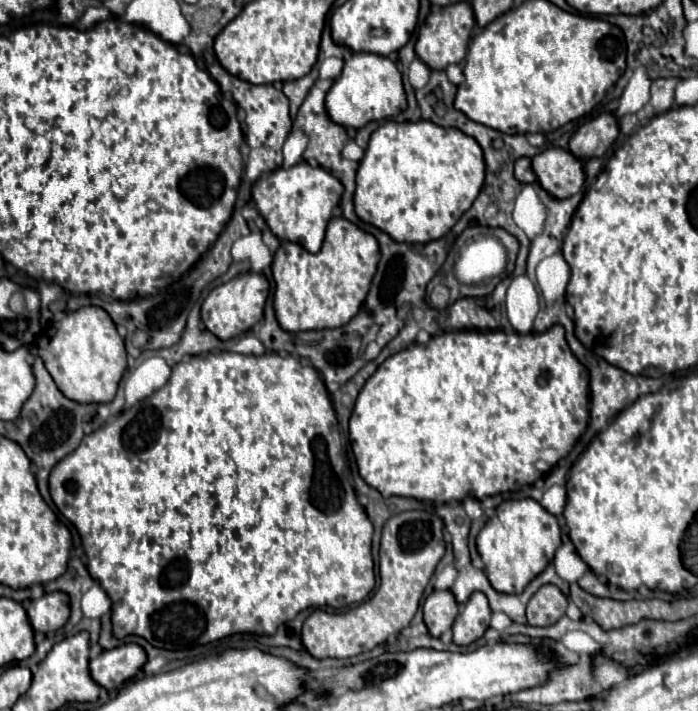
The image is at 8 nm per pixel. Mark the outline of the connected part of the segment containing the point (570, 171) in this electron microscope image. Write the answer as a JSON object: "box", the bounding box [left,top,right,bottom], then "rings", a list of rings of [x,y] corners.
{"box":[531,149,583,199],"rings":[[[547,149],[533,157],[531,163],[537,183],[555,199],[567,199],[583,185],[583,161],[573,157],[567,149]]]}

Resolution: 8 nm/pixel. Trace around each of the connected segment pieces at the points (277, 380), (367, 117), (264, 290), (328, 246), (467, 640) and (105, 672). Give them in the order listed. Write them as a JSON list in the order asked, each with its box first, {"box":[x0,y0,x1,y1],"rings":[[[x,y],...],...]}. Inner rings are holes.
[{"box":[49,353,375,651],"rings":[[[221,353],[221,355],[209,355],[205,359],[197,359],[191,357],[189,361],[181,361],[173,367],[173,375],[167,381],[165,387],[161,387],[159,391],[155,391],[153,395],[149,395],[145,401],[133,405],[131,409],[123,411],[121,415],[117,415],[111,423],[107,423],[105,427],[97,429],[93,435],[87,435],[81,441],[81,447],[77,447],[77,451],[73,451],[73,455],[67,455],[61,463],[57,463],[57,467],[53,467],[51,477],[49,477],[49,493],[53,503],[57,505],[57,509],[75,525],[75,529],[81,535],[83,541],[83,551],[87,555],[87,569],[91,573],[91,577],[105,589],[105,593],[109,595],[109,599],[113,601],[113,615],[111,615],[111,623],[113,623],[113,635],[117,639],[125,639],[127,635],[137,635],[147,639],[153,647],[159,649],[167,649],[167,651],[179,651],[179,649],[191,649],[195,645],[205,645],[205,643],[213,643],[219,641],[223,637],[229,637],[233,633],[255,633],[255,635],[275,635],[277,627],[285,621],[291,621],[297,613],[301,613],[303,609],[309,607],[321,607],[321,609],[345,609],[353,603],[363,601],[375,587],[375,573],[373,573],[373,559],[371,559],[371,535],[373,535],[373,525],[365,515],[365,509],[357,503],[357,495],[353,491],[353,487],[349,485],[349,475],[347,475],[347,465],[343,461],[343,457],[339,455],[341,451],[341,435],[339,435],[339,427],[337,427],[337,417],[335,411],[331,407],[331,399],[329,393],[325,389],[325,385],[317,379],[317,371],[313,371],[313,367],[303,367],[299,363],[297,357],[293,355],[239,355],[239,353]]]},{"box":[325,53,407,129],"rings":[[[351,53],[345,59],[345,67],[341,75],[333,81],[333,87],[325,97],[325,109],[329,119],[337,125],[351,129],[361,129],[371,121],[395,117],[405,107],[407,107],[407,99],[397,65],[391,59],[375,53]]]},{"box":[201,273,269,341],"rings":[[[245,273],[239,275],[225,285],[215,287],[207,299],[201,305],[201,321],[203,325],[221,341],[233,339],[245,331],[249,331],[261,317],[263,317],[263,307],[269,295],[269,283],[263,275],[259,273]]]},{"box":[271,217,379,333],"rings":[[[345,217],[329,221],[319,253],[309,253],[297,243],[281,243],[271,265],[275,295],[275,317],[283,331],[299,333],[311,329],[341,327],[357,315],[379,263],[379,247],[373,235],[361,231]]]},{"box":[453,593,491,647],"rings":[[[473,593],[465,609],[457,615],[453,623],[453,643],[459,647],[475,643],[487,631],[489,619],[491,619],[491,609],[485,595]]]},{"box":[89,643,145,693],"rings":[[[127,643],[103,651],[97,659],[91,659],[89,673],[99,687],[107,689],[109,693],[115,693],[123,683],[131,681],[139,673],[145,661],[145,651],[135,643]]]}]

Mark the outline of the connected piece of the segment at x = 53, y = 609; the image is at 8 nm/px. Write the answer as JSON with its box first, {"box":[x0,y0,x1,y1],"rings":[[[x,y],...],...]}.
{"box":[27,593,69,633],"rings":[[[47,593],[27,605],[27,617],[35,633],[59,631],[69,619],[69,597],[65,593]]]}

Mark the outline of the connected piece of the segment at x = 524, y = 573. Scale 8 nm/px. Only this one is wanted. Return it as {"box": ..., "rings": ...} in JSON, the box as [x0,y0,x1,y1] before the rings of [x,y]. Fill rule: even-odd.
{"box":[477,501,561,593],"rings":[[[505,501],[497,507],[495,517],[477,535],[477,553],[485,563],[489,583],[497,593],[521,593],[553,559],[561,545],[561,529],[555,515],[549,515],[537,501]]]}

